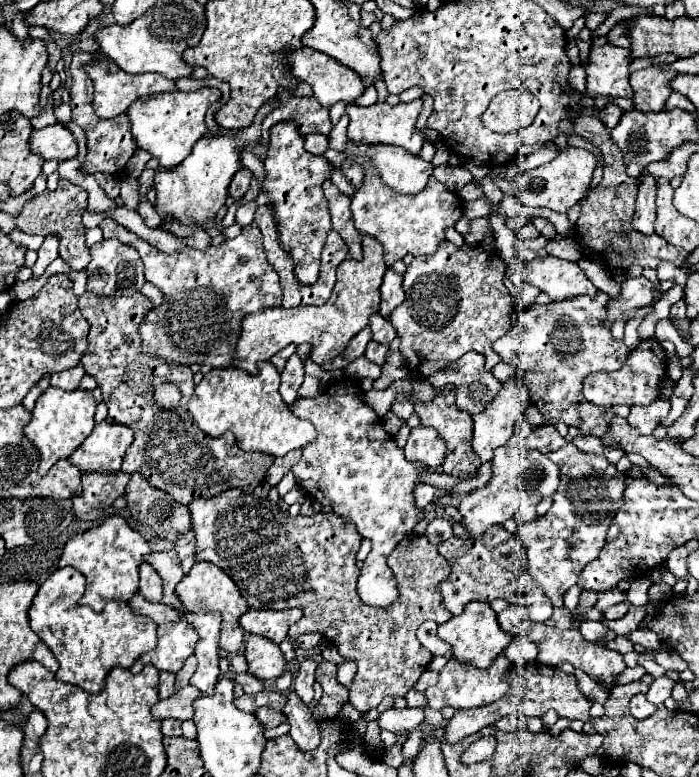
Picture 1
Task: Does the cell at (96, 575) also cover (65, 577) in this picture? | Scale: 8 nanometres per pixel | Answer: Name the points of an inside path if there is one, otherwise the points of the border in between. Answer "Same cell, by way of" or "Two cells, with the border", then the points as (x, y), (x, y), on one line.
Two cells, with the border (60, 567), (73, 567), (75, 568), (75, 570), (81, 572), (83, 576), (85, 576), (86, 590), (83, 594), (83, 597), (79, 600), (80, 604)

